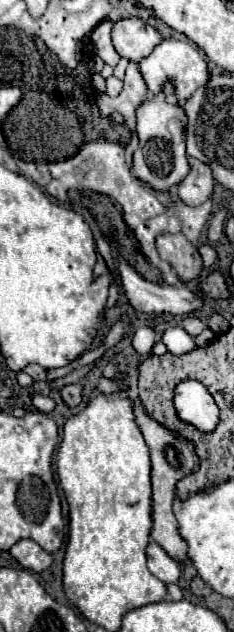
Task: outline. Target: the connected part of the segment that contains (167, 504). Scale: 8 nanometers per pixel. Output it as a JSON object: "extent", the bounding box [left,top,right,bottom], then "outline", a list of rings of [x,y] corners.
{"extent":[133,406,199,560],"outline":[[[133,406],[135,412],[135,422],[139,424],[139,430],[147,442],[149,454],[151,454],[151,486],[153,486],[153,494],[151,494],[151,518],[153,518],[153,526],[151,526],[151,538],[175,560],[185,560],[187,558],[187,542],[179,536],[177,530],[177,520],[173,514],[173,488],[175,484],[195,472],[199,468],[199,456],[195,454],[195,442],[177,436],[175,432],[163,428],[161,424],[155,424],[155,420],[151,420],[151,416],[147,416],[147,410],[141,406]]]}

